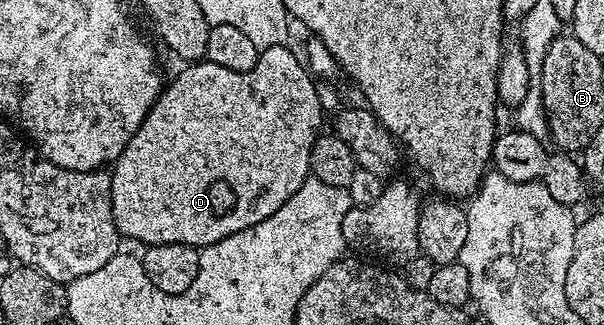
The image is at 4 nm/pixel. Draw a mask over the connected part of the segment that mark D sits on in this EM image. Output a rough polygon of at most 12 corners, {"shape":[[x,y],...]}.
{"shape":[[289,48],[200,60],[110,167],[124,239],[202,248],[311,174]]}

